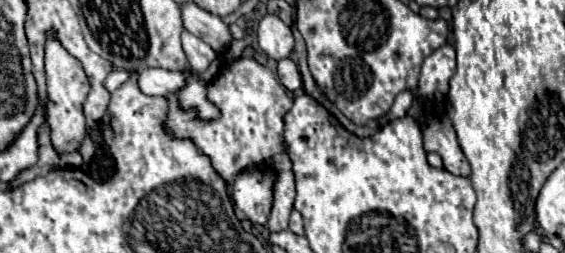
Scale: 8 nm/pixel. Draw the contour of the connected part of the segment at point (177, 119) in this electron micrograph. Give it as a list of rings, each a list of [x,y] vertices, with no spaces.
[[[240,57],[230,61],[224,71],[220,71],[220,75],[216,75],[208,83],[206,95],[208,101],[218,107],[220,117],[206,121],[200,119],[194,109],[182,109],[178,101],[178,91],[174,91],[166,97],[168,115],[164,121],[164,129],[176,139],[190,139],[196,149],[212,161],[212,167],[226,183],[232,183],[234,177],[238,177],[238,173],[246,169],[270,169],[274,173],[274,203],[268,217],[268,229],[288,229],[296,189],[286,139],[282,137],[286,109],[290,109],[290,105],[294,103],[286,87],[266,65],[260,65],[256,59],[250,57]]]

